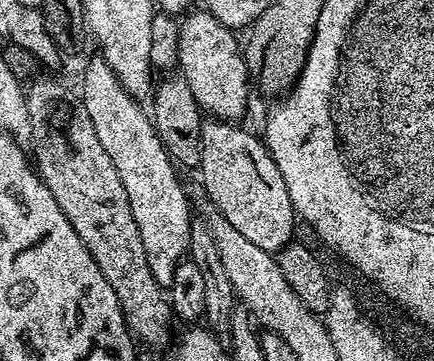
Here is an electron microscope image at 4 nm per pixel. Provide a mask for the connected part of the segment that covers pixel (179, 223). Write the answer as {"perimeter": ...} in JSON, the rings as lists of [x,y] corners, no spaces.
{"perimeter":[[[102,57],[95,58],[84,67],[82,102],[90,117],[90,125],[94,125],[94,133],[98,133],[98,141],[102,141],[102,149],[110,153],[110,161],[114,161],[114,169],[118,169],[118,177],[122,177],[122,186],[126,189],[126,197],[134,213],[134,225],[138,225],[138,237],[142,237],[142,249],[146,249],[146,265],[150,265],[150,273],[154,273],[156,284],[161,289],[168,289],[176,267],[189,254],[194,207],[188,204],[188,197],[174,171],[174,159],[159,139],[149,112],[145,108],[143,111],[140,108],[143,106],[121,85],[108,62]]]}

